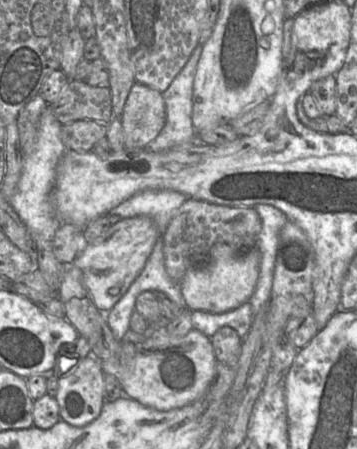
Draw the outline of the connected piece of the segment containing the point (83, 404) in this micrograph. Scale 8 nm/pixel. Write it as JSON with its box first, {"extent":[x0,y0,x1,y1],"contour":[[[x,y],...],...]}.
{"extent":[54,355,104,428],"contour":[[[89,355],[70,371],[58,379],[58,390],[54,397],[59,406],[61,421],[76,427],[82,428],[97,420],[103,410],[104,401],[104,373],[101,368],[101,361]]]}

